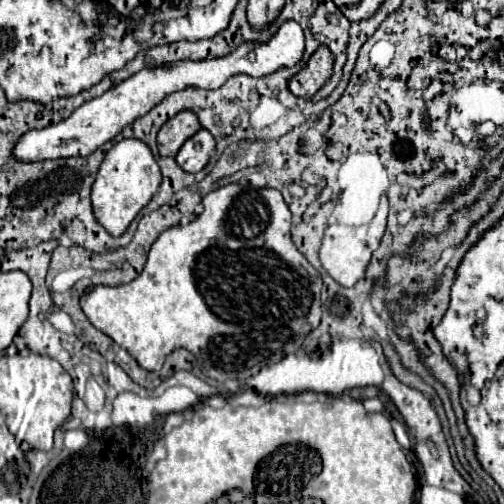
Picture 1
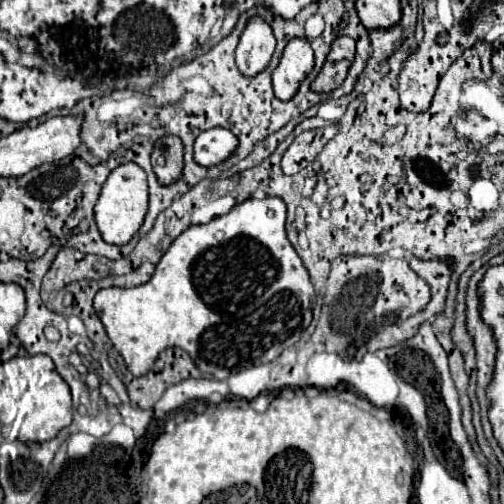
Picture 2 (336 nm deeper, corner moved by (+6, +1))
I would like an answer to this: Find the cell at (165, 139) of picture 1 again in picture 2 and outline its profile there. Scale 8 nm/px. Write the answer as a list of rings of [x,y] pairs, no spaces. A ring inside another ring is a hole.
[[[166,135],[156,141],[152,151],[152,167],[162,185],[168,185],[180,177],[182,155],[184,155],[184,145],[178,137]]]

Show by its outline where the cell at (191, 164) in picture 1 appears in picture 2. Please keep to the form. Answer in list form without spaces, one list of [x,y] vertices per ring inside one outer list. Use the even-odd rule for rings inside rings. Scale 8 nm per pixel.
[[[222,127],[202,131],[194,143],[194,161],[202,167],[212,167],[222,163],[236,149],[238,139]]]

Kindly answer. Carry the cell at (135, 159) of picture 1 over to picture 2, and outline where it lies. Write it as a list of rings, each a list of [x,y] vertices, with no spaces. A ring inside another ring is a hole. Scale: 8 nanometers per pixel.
[[[128,161],[126,165],[118,165],[102,185],[100,197],[94,207],[94,217],[98,231],[106,243],[112,245],[124,245],[132,239],[132,235],[140,229],[144,215],[148,209],[148,181],[142,167]]]

